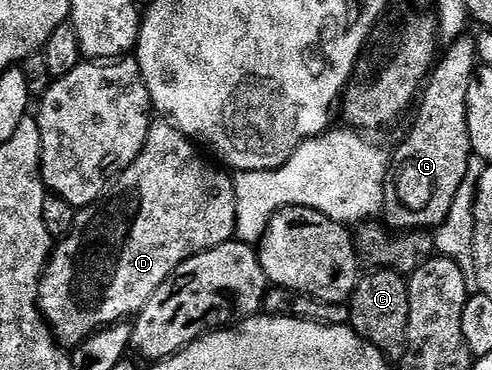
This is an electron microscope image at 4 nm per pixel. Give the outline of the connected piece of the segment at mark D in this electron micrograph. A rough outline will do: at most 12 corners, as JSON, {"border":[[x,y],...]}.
{"border":[[177,123],[75,215],[39,303],[63,341],[133,317],[235,235]]}

